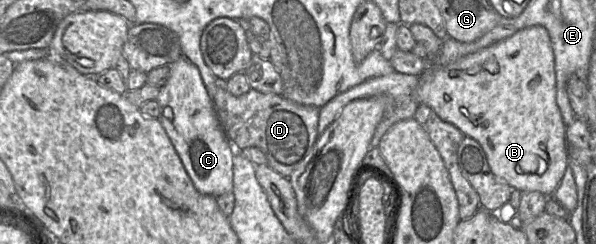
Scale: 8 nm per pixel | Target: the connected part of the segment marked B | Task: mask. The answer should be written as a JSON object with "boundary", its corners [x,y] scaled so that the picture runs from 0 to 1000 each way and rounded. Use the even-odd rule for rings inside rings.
{"boundary":[[[891,107],[867,127],[859,148],[829,176],[802,213],[777,230],[742,279],[715,279],[711,316],[703,328],[695,393],[701,422],[710,422],[728,451],[743,492],[767,520],[779,557],[797,570],[810,607],[824,701],[859,770],[872,783],[904,783],[916,803],[926,803],[938,758],[953,676],[950,602],[950,520],[940,447],[933,418],[931,254],[926,176],[919,123],[911,107]]]}

